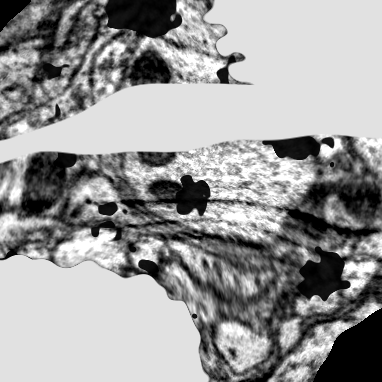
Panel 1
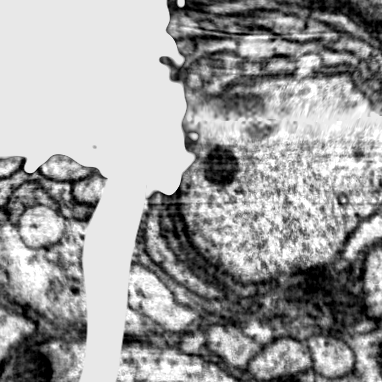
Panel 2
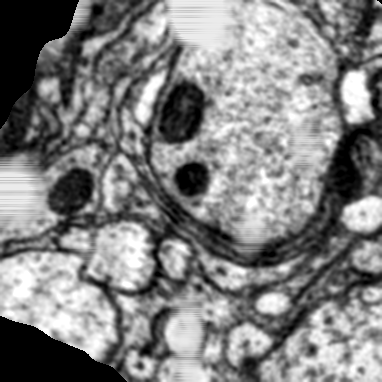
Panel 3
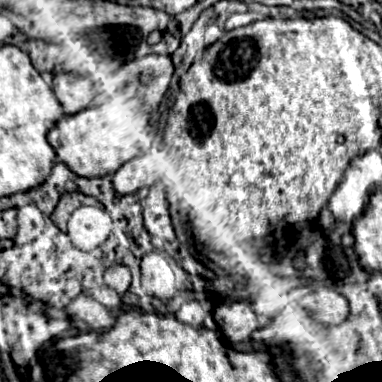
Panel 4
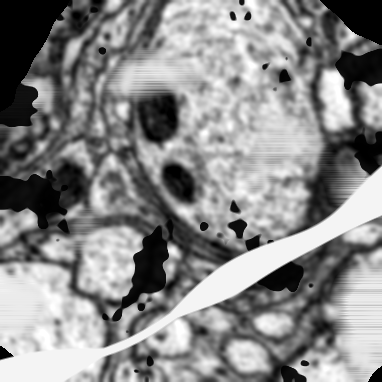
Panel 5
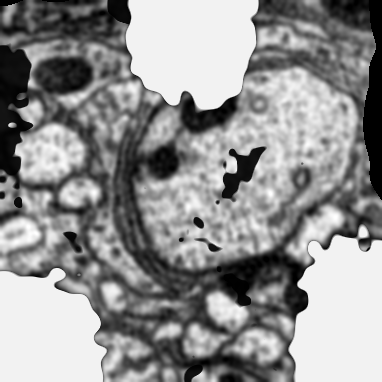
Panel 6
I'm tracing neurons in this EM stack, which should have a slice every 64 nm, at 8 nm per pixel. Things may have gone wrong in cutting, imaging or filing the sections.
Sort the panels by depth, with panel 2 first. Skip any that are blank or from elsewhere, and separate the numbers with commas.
2, 1, 4, 5, 3, 6

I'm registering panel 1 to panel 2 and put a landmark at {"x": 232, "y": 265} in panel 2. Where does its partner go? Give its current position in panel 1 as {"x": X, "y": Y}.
{"x": 249, "y": 235}

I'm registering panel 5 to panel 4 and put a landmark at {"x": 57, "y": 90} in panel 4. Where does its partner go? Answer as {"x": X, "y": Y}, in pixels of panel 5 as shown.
{"x": 49, "y": 256}

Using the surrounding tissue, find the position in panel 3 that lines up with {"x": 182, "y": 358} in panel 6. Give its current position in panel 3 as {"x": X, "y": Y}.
{"x": 372, "y": 275}

